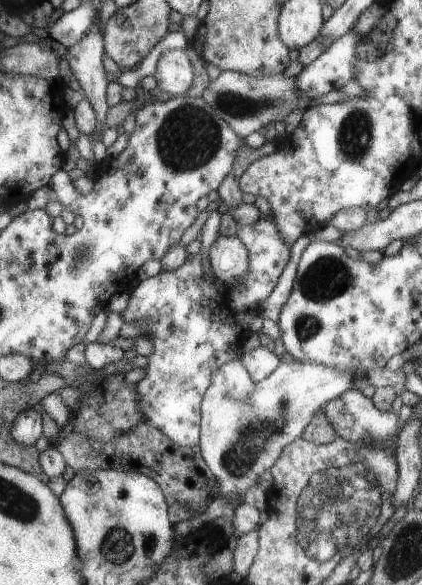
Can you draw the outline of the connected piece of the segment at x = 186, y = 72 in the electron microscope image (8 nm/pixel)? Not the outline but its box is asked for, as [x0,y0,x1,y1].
[153,48,196,95]

